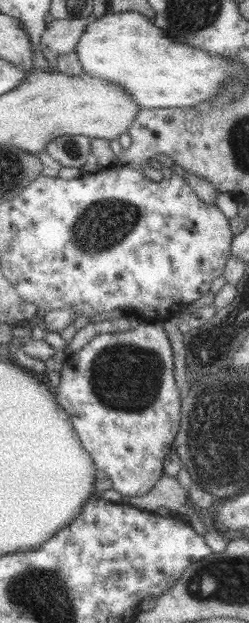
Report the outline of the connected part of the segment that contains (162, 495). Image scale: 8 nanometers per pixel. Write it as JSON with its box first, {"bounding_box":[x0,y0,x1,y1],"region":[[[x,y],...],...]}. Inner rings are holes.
{"bounding_box":[120,473,188,515],"region":[[[163,473],[147,492],[135,496],[123,495],[120,503],[151,512],[166,508],[176,515],[186,510],[188,501],[187,491],[180,487],[176,477],[168,477]]]}

